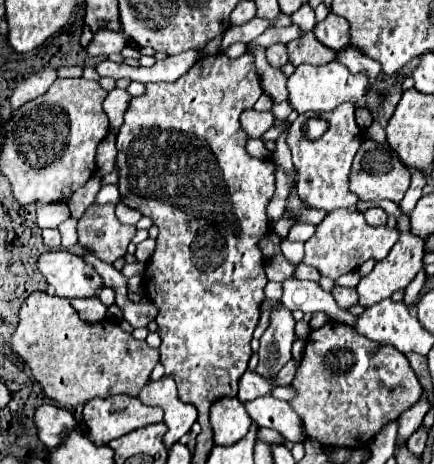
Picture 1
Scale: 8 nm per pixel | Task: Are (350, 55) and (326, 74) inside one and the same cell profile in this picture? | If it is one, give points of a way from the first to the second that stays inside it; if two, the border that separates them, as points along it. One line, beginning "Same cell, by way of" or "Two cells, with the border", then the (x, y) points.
Two cells, with the border (336, 60), (338, 63), (345, 65), (348, 71), (354, 75), (366, 73), (368, 76), (368, 91)

